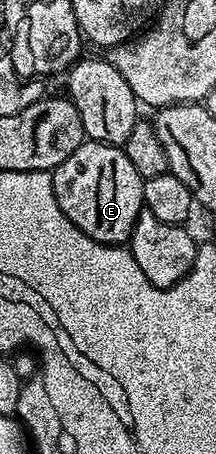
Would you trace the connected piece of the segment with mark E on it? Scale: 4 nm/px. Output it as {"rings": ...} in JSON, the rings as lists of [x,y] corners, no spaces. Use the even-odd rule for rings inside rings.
{"rings":[[[85,139],[51,174],[54,198],[58,198],[62,214],[66,214],[82,234],[103,244],[124,246],[131,241],[134,222],[138,214],[145,211],[145,179],[134,170],[123,147]]]}

